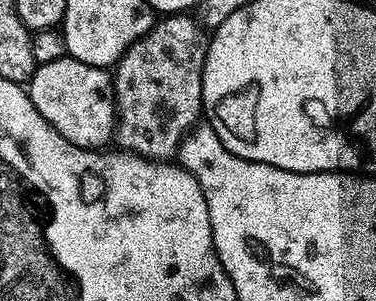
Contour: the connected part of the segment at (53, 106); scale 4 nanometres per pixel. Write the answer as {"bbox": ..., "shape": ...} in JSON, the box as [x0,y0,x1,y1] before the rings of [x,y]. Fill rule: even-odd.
{"bbox":[26,56,116,150],"shape":[[[66,56],[54,59],[54,63],[37,65],[26,82],[26,88],[38,115],[62,135],[62,139],[70,139],[74,147],[103,150],[107,141],[113,140],[116,132],[116,99],[112,96],[112,79],[108,69],[99,69],[90,63],[82,63],[78,59]]]}

